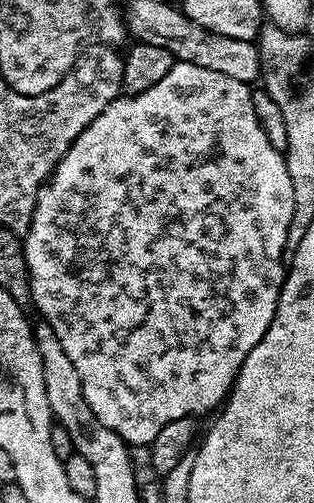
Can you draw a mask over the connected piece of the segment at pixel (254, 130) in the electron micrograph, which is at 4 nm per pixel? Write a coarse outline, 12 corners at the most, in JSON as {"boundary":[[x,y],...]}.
{"boundary":[[175,61],[38,191],[30,297],[128,445],[230,394],[294,208]]}

